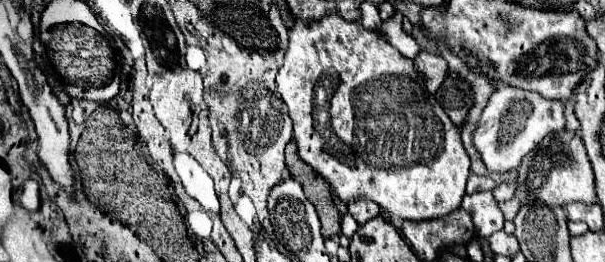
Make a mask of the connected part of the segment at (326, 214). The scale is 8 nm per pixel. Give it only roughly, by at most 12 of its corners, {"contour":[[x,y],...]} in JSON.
{"contour":[[293,140],[285,164],[303,186],[321,220],[323,238],[333,238],[341,216],[327,182],[299,160]]}

